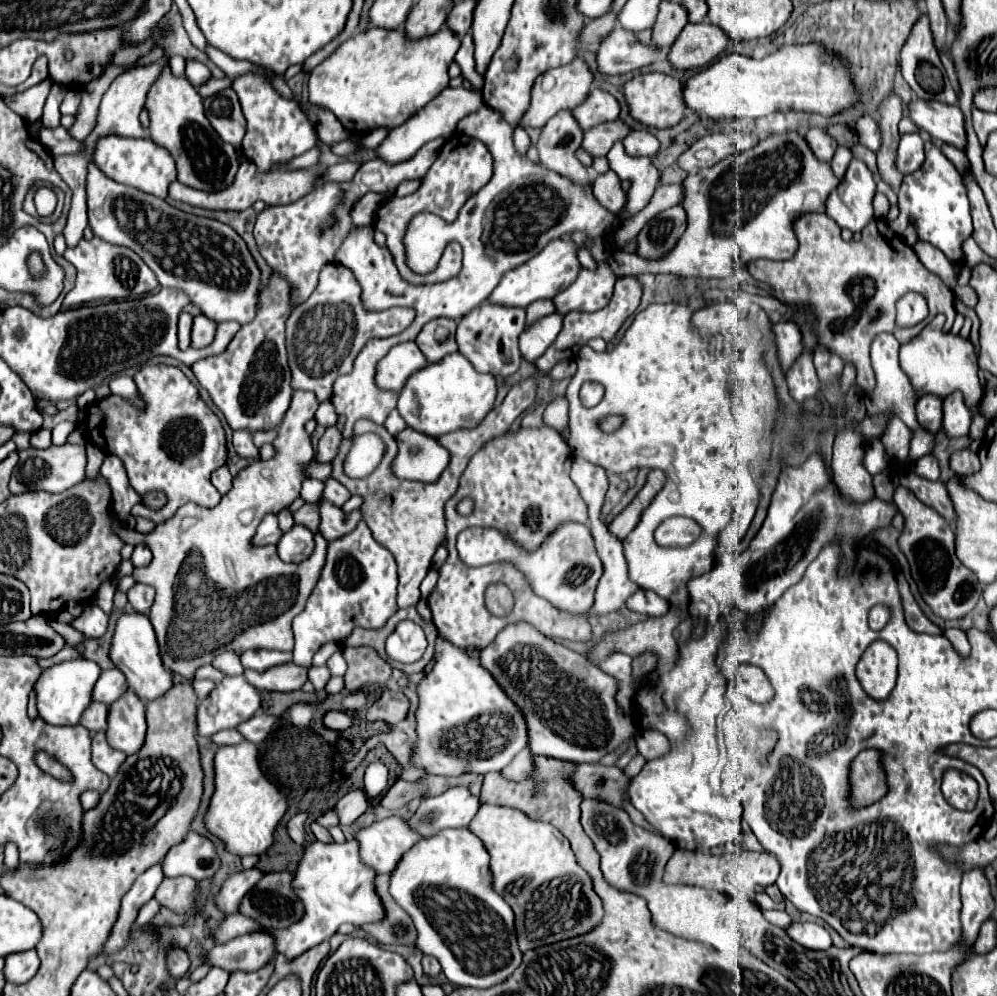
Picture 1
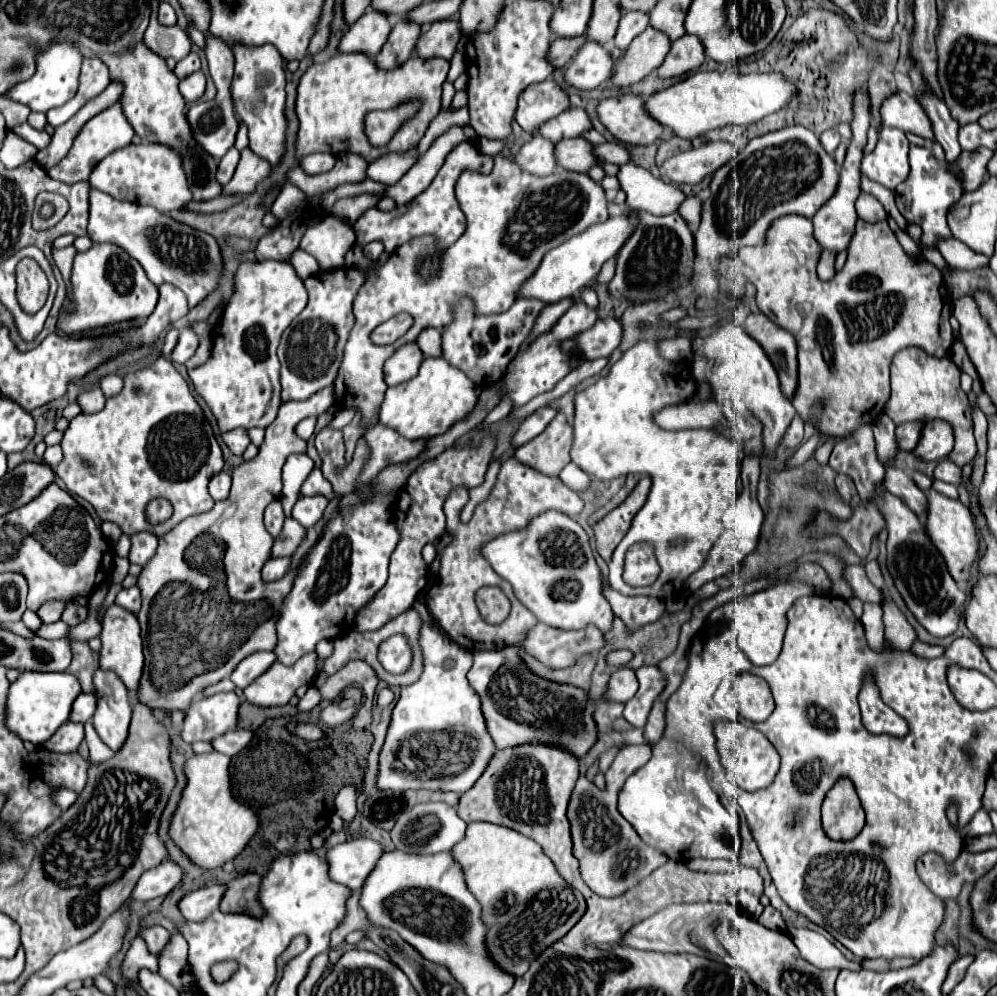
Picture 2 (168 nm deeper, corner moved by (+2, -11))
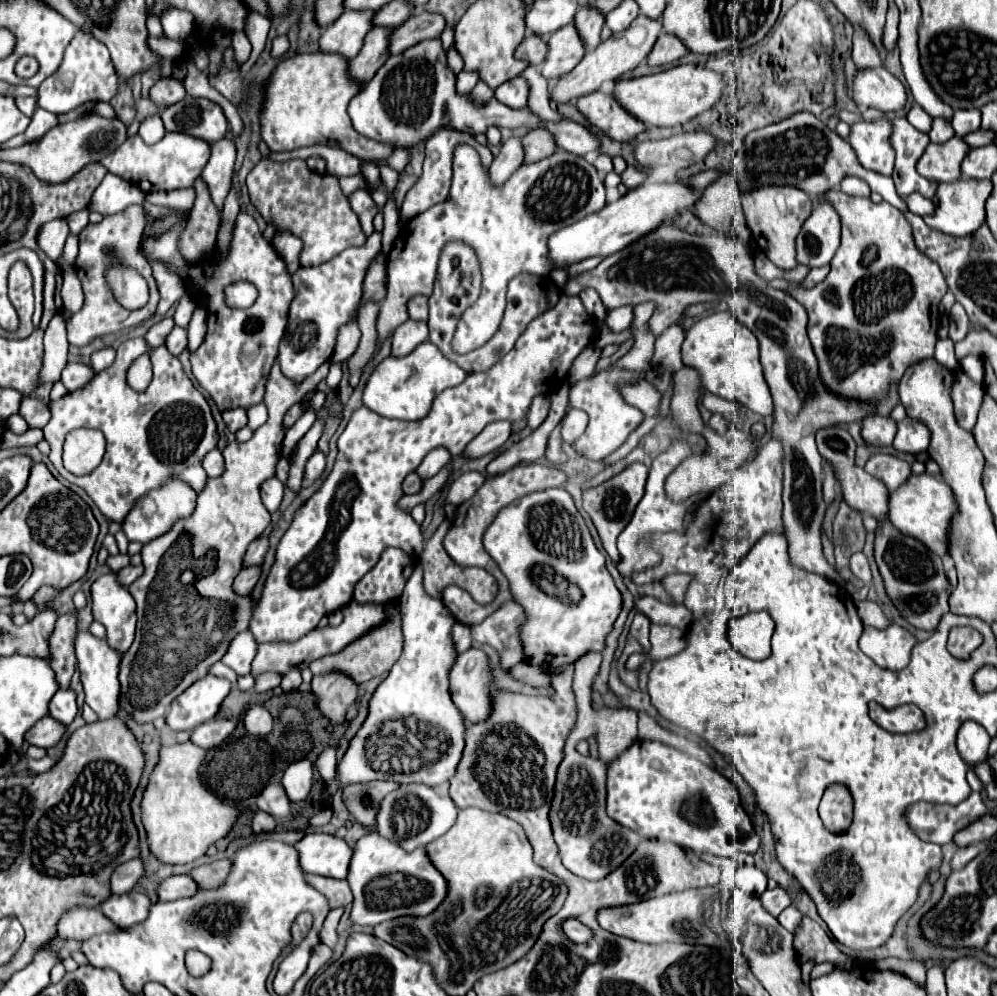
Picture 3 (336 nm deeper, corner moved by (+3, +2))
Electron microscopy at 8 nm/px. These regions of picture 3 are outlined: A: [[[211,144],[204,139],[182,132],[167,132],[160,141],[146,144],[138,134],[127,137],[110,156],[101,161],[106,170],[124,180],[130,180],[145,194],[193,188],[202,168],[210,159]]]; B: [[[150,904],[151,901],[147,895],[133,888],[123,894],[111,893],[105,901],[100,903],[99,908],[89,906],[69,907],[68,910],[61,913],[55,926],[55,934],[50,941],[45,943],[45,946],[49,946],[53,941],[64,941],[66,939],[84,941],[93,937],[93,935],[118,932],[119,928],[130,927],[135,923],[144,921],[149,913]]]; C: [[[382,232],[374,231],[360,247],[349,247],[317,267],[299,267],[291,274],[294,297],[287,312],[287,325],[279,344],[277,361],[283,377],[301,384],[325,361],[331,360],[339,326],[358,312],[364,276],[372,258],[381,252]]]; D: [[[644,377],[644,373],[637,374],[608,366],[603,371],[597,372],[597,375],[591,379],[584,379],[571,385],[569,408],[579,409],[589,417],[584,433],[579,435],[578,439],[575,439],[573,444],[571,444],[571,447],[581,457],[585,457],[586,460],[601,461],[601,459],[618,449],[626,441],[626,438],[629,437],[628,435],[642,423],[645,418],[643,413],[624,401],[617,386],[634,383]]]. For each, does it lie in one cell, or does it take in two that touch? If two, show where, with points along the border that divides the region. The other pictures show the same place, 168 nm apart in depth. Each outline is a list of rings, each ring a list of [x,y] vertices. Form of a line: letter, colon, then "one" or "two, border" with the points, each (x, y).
A: one
B: two, border (99, 908), (108, 918), (118, 928)
C: one
D: one

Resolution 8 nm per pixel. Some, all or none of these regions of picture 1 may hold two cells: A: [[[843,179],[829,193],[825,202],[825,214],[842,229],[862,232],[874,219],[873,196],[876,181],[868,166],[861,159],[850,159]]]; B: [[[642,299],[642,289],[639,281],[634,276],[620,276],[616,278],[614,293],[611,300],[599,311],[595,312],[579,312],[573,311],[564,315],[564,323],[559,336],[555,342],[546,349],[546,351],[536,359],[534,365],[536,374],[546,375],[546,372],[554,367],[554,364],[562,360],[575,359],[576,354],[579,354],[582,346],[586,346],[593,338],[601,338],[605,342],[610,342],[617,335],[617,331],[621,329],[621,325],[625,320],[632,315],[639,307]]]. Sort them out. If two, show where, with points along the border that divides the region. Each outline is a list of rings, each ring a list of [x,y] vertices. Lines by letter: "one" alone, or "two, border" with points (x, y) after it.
A: one
B: one

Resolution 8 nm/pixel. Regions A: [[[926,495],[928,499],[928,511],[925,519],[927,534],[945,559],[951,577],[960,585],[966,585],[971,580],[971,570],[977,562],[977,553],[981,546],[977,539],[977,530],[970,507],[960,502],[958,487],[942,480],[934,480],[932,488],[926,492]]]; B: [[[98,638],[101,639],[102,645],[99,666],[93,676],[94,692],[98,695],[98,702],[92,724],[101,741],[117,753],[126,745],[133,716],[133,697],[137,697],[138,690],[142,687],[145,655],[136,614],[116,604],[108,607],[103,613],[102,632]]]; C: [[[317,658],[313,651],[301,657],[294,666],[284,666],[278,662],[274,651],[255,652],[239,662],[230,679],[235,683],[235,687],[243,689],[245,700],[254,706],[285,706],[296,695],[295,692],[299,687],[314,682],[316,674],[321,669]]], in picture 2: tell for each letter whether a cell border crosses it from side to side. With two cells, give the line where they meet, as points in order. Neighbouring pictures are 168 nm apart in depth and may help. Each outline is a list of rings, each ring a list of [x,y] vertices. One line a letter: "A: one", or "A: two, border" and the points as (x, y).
A: two, border (933, 486), (940, 493), (952, 499), (958, 499)
B: two, border (97, 668), (112, 672), (133, 696)
C: two, border (277, 661), (260, 674), (243, 689)

